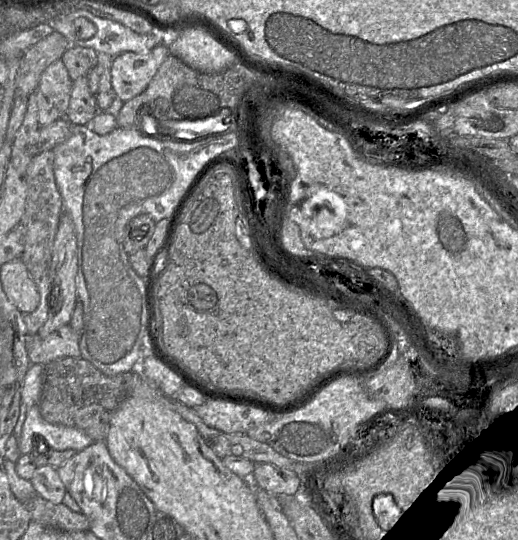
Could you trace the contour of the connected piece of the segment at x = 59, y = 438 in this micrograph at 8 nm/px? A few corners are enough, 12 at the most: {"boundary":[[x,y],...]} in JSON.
{"boundary":[[27,410],[18,446],[79,452],[93,442],[80,429],[46,422]]}

